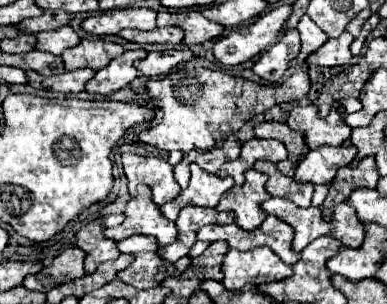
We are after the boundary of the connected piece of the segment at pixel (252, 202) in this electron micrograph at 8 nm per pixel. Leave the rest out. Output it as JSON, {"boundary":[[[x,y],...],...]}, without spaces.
{"boundary":[[[250,168],[246,172],[246,182],[242,186],[232,186],[216,208],[232,210],[236,214],[236,224],[242,230],[254,230],[266,218],[266,212],[260,210],[260,204],[270,198],[264,190],[264,182],[264,174]]]}

